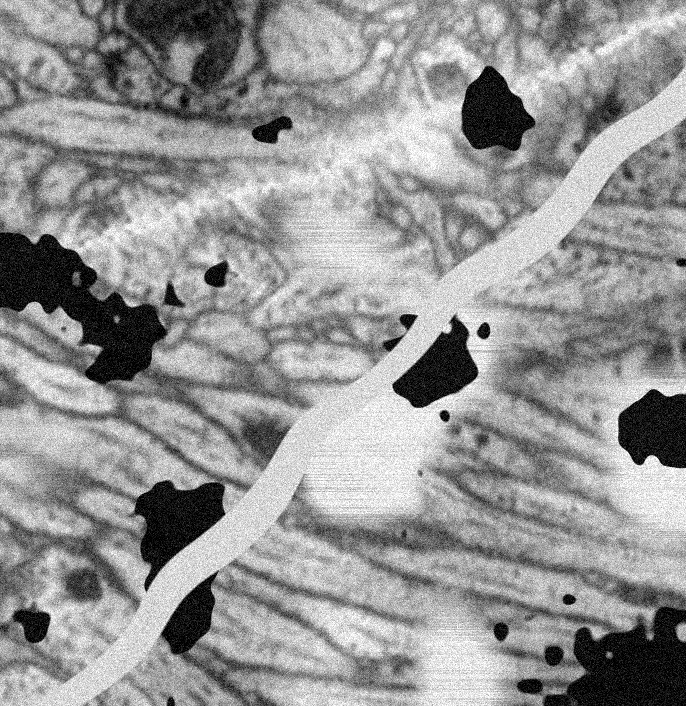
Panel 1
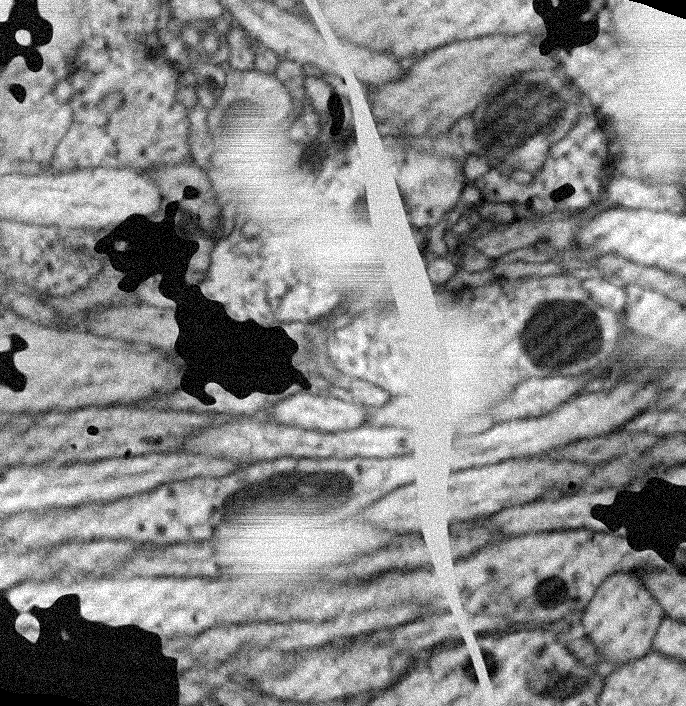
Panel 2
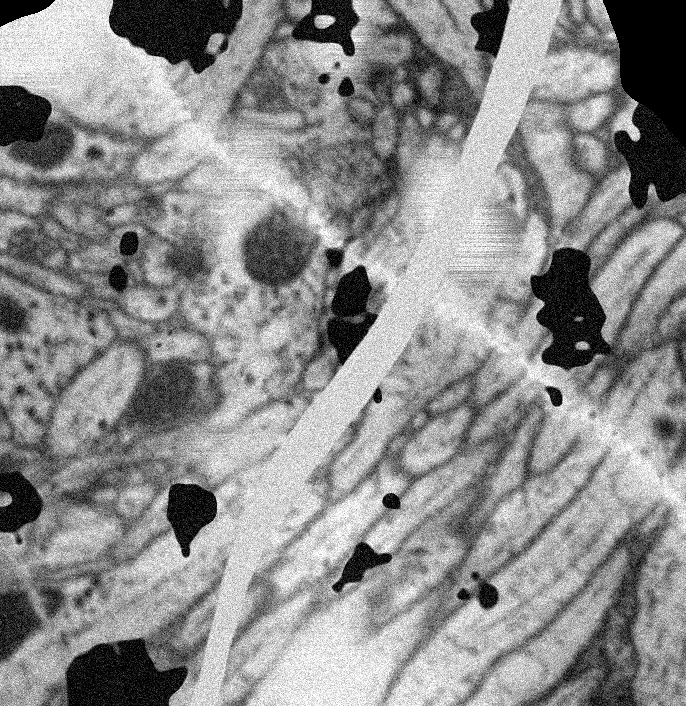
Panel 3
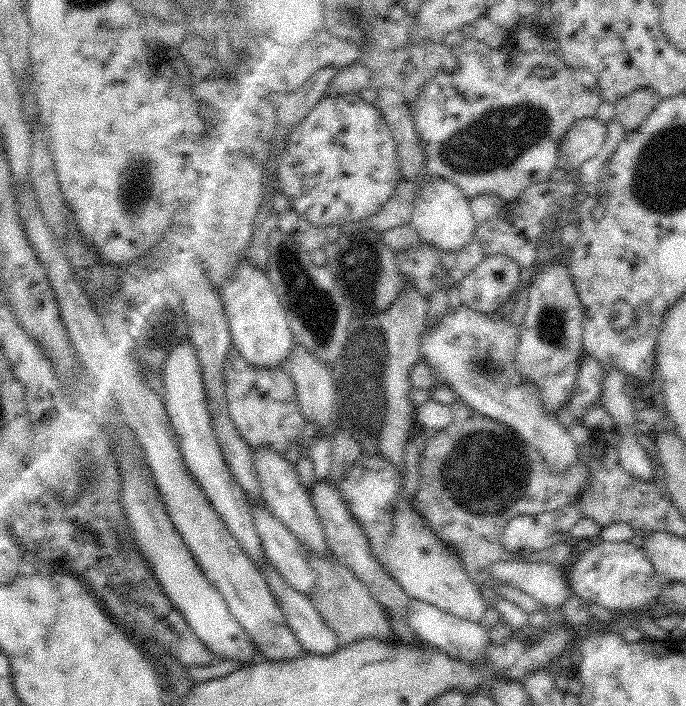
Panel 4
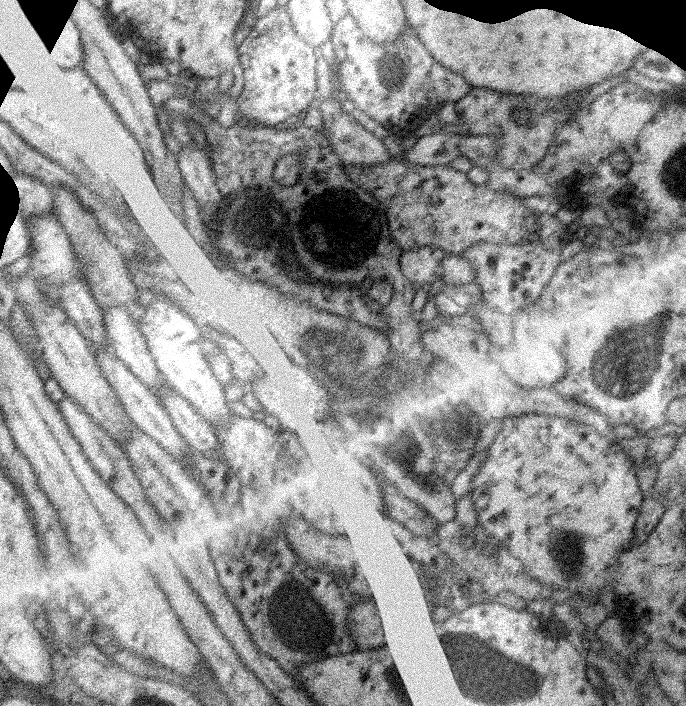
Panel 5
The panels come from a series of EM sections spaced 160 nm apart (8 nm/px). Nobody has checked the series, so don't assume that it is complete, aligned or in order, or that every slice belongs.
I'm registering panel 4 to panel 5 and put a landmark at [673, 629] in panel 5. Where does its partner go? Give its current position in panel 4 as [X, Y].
[250, 13]

